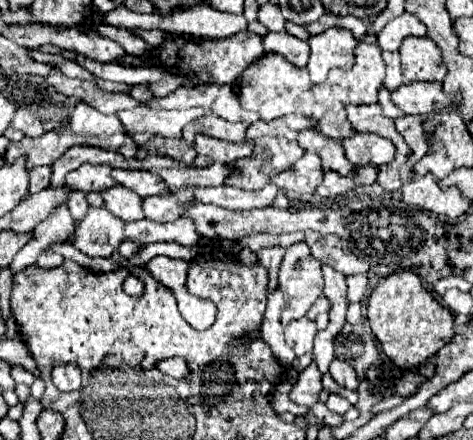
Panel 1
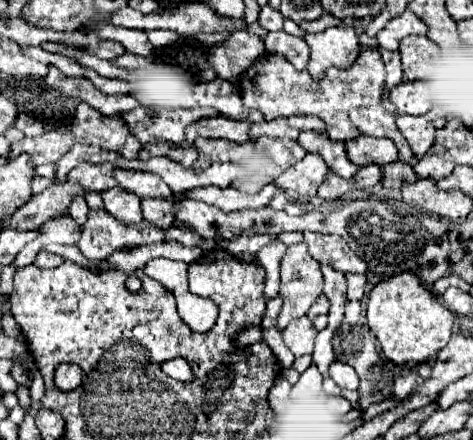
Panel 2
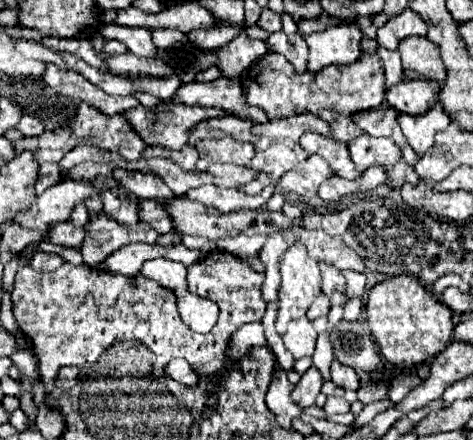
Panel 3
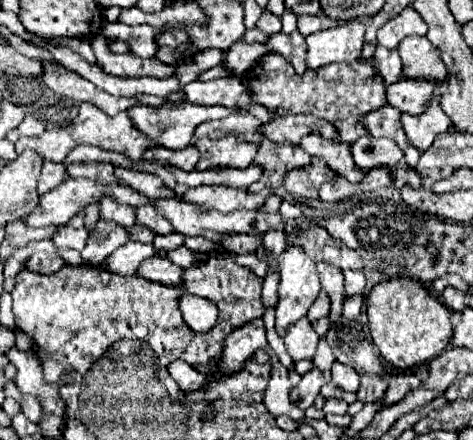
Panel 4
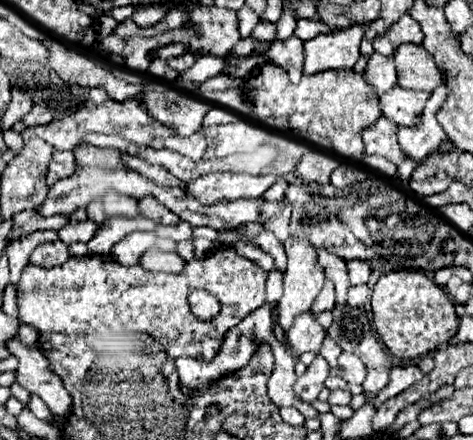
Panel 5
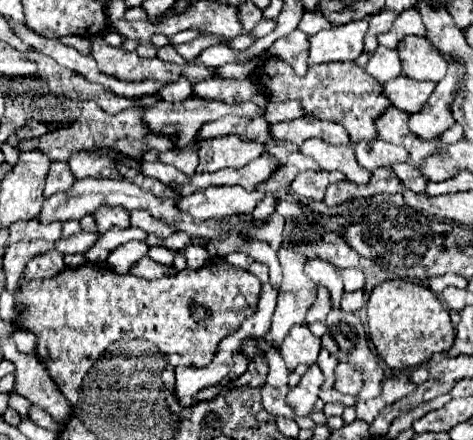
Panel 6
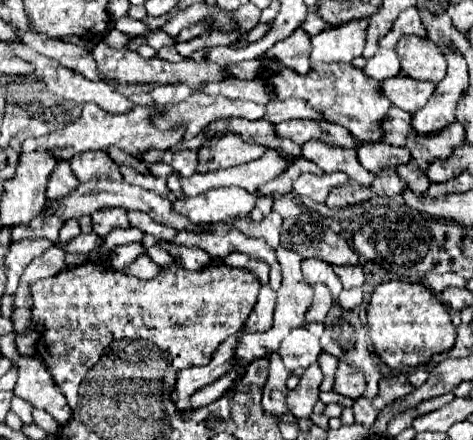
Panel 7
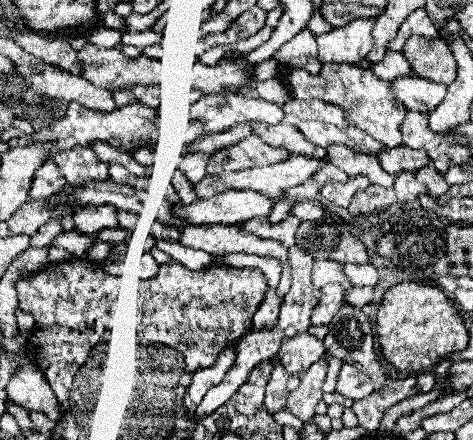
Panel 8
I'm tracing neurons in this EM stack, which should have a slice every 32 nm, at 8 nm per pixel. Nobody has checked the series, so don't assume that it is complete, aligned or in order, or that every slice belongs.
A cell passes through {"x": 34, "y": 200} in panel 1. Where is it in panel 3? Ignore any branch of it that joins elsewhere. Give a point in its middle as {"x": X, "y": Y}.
{"x": 55, "y": 206}

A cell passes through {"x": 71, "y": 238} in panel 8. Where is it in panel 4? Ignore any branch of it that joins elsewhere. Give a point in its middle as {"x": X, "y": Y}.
{"x": 68, "y": 239}

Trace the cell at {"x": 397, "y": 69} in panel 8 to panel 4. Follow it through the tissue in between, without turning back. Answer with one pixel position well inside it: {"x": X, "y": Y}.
{"x": 390, "y": 67}

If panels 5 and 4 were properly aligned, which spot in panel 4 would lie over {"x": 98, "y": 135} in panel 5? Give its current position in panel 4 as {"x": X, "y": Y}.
{"x": 91, "y": 147}

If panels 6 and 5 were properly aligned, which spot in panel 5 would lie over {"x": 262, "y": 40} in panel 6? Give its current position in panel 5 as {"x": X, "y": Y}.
{"x": 258, "y": 47}

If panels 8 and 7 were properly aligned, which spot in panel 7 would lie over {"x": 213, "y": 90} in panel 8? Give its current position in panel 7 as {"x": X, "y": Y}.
{"x": 200, "y": 88}

